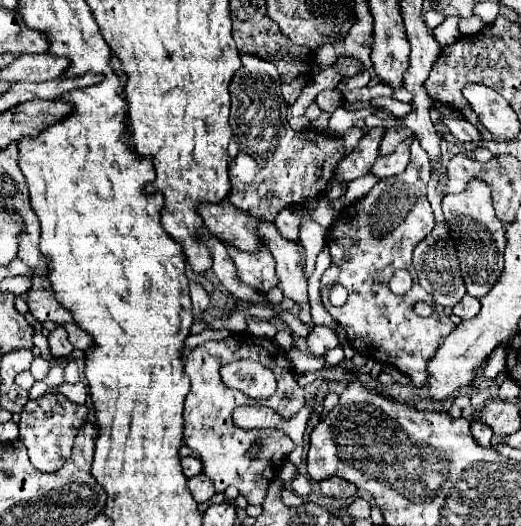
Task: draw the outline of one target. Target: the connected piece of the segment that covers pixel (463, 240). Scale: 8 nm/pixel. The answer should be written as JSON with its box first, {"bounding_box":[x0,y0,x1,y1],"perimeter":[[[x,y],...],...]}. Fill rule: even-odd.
{"bounding_box":[441,179,505,299],"perimeter":[[[471,179],[467,181],[467,189],[463,193],[445,195],[441,201],[441,209],[447,221],[449,235],[455,241],[455,253],[467,293],[481,299],[491,291],[491,285],[495,285],[499,273],[503,271],[505,249],[505,229],[491,205],[491,187],[487,187],[487,183],[481,179]]]}

